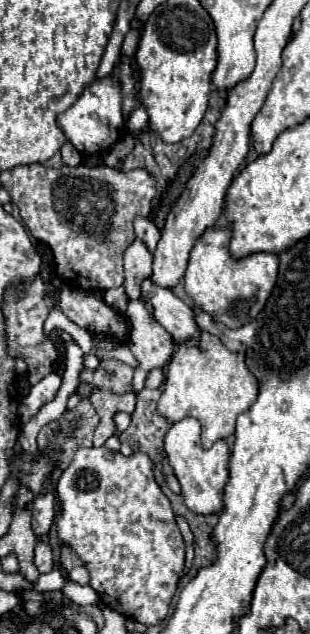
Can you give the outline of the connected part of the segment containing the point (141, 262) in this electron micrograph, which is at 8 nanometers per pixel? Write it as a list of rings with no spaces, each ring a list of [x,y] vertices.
[[[136,238],[124,252],[124,274],[126,294],[130,296],[130,300],[138,300],[140,282],[152,274],[152,254],[140,238]]]

